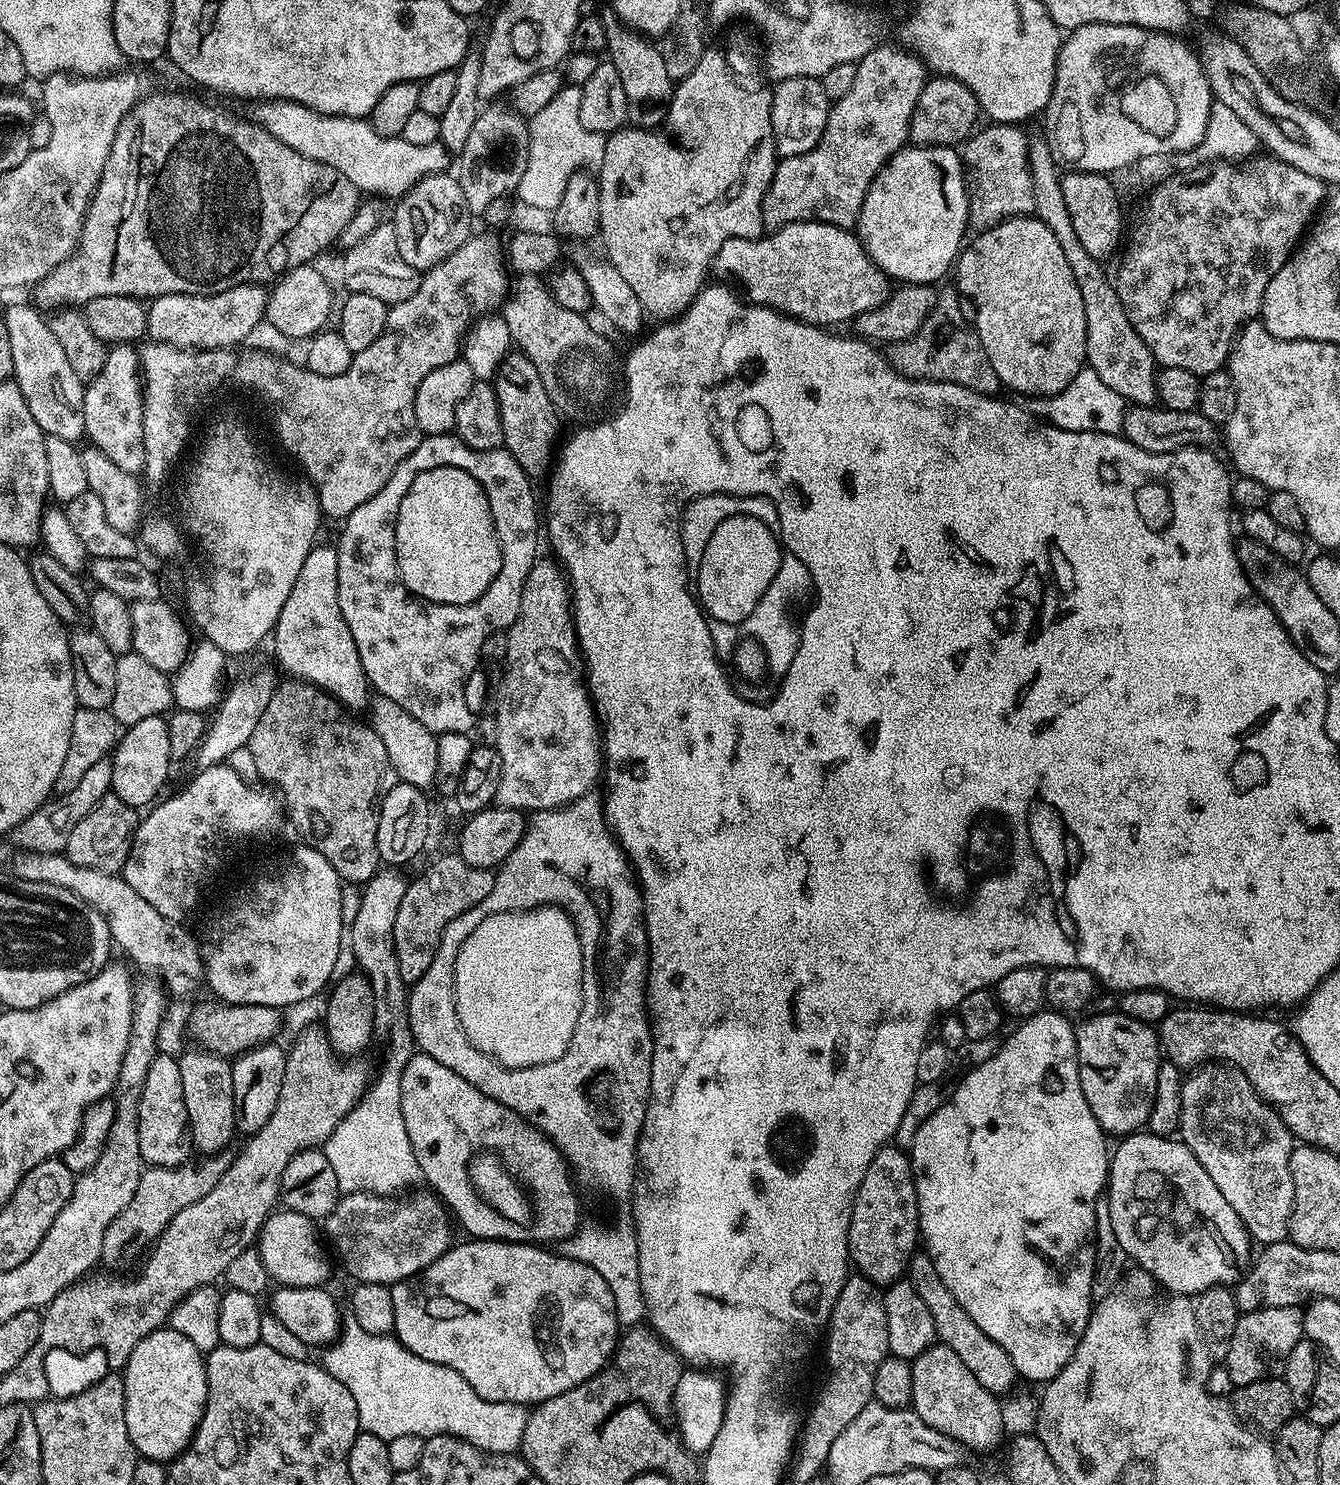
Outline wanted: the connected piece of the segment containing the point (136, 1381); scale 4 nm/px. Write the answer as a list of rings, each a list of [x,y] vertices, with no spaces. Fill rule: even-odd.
[[[171,1326],[142,1338],[128,1355],[128,1362],[122,1369],[126,1430],[143,1459],[171,1462],[192,1441],[208,1393],[204,1361],[198,1346]]]

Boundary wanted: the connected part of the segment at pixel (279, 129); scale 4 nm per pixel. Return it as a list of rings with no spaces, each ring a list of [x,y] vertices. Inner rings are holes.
[[[265,100],[253,108],[256,109],[250,113],[251,119],[278,138],[278,142],[286,142],[290,150],[314,162],[334,166],[338,174],[346,174],[364,194],[373,192],[376,196],[399,198],[422,182],[422,178],[449,167],[450,153],[443,144],[413,146],[400,136],[378,134],[371,122],[359,116],[327,116],[289,100]]]

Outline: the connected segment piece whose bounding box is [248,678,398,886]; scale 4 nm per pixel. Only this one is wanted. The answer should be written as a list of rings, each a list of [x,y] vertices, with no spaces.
[[[291,678],[285,681],[277,683],[276,693],[266,710],[262,710],[254,734],[250,734],[248,748],[254,756],[258,777],[278,793],[287,819],[312,835],[311,843],[338,870],[341,881],[363,886],[382,868],[378,850],[380,802],[398,782],[396,771],[390,766],[386,746],[382,746],[382,738],[378,738],[371,723],[355,720],[343,704],[313,684]]]

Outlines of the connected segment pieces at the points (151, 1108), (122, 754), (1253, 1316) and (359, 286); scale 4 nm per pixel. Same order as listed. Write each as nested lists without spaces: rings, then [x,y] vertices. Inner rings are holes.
[[[158,1054],[146,1070],[146,1082],[140,1091],[138,1106],[138,1150],[145,1165],[176,1168],[190,1158],[188,1115],[182,1098],[182,1070],[175,1055]]]
[[[155,716],[142,718],[142,722],[137,724],[127,725],[126,731],[117,740],[110,759],[111,795],[122,798],[122,802],[126,802],[134,809],[147,809],[161,795],[159,792],[163,790],[164,783],[168,780],[168,771],[174,768],[174,761],[170,758],[170,730],[167,719],[164,716]]]
[[[1282,1306],[1245,1312],[1234,1326],[1230,1350],[1222,1364],[1228,1367],[1228,1376],[1236,1386],[1271,1380],[1283,1373],[1286,1358],[1290,1358],[1290,1350],[1294,1350],[1294,1346],[1298,1346],[1298,1342],[1303,1339],[1304,1312],[1299,1307]]]
[[[391,223],[377,224],[362,242],[347,249],[343,255],[344,284],[348,292],[374,294],[374,298],[382,298],[384,304],[391,306],[410,298],[410,294],[418,290],[422,273],[398,254],[398,234]]]

